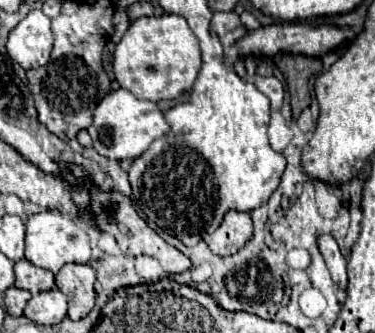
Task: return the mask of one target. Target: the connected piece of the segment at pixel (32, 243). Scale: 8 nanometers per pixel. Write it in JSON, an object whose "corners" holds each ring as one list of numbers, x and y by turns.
{"corners":[[47,210,35,216,27,216,27,236,25,236,25,258,45,270,51,270,57,274,65,264,87,264,91,250,89,250,89,236,85,232,85,226,81,222,75,222,73,218,57,212]]}

